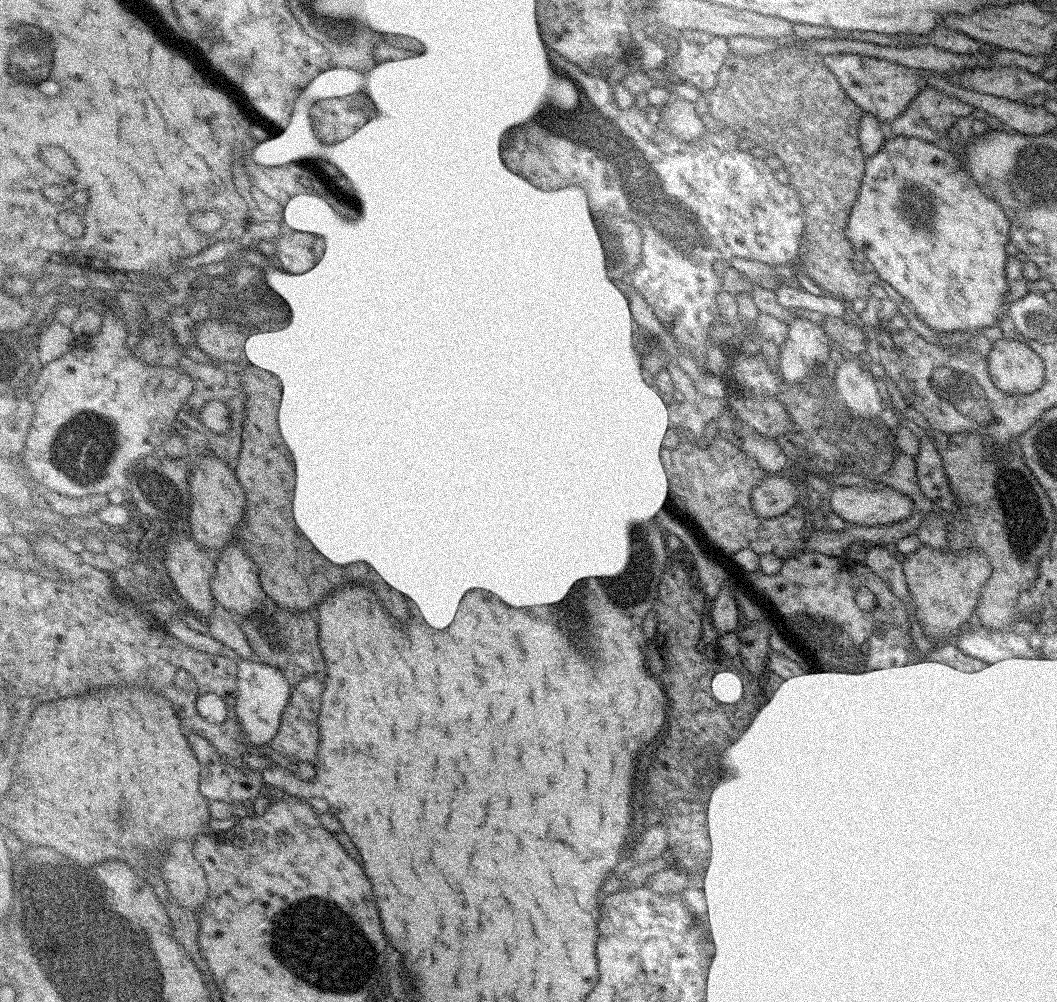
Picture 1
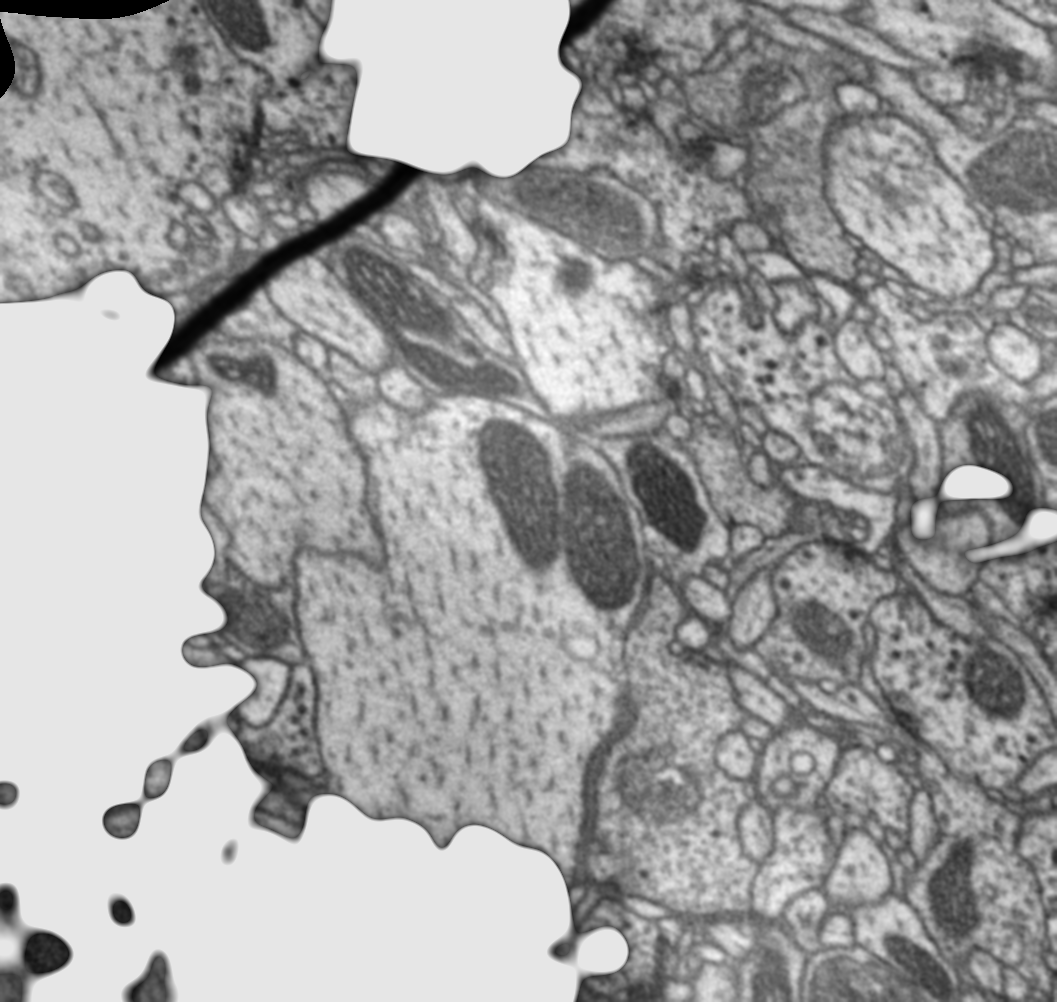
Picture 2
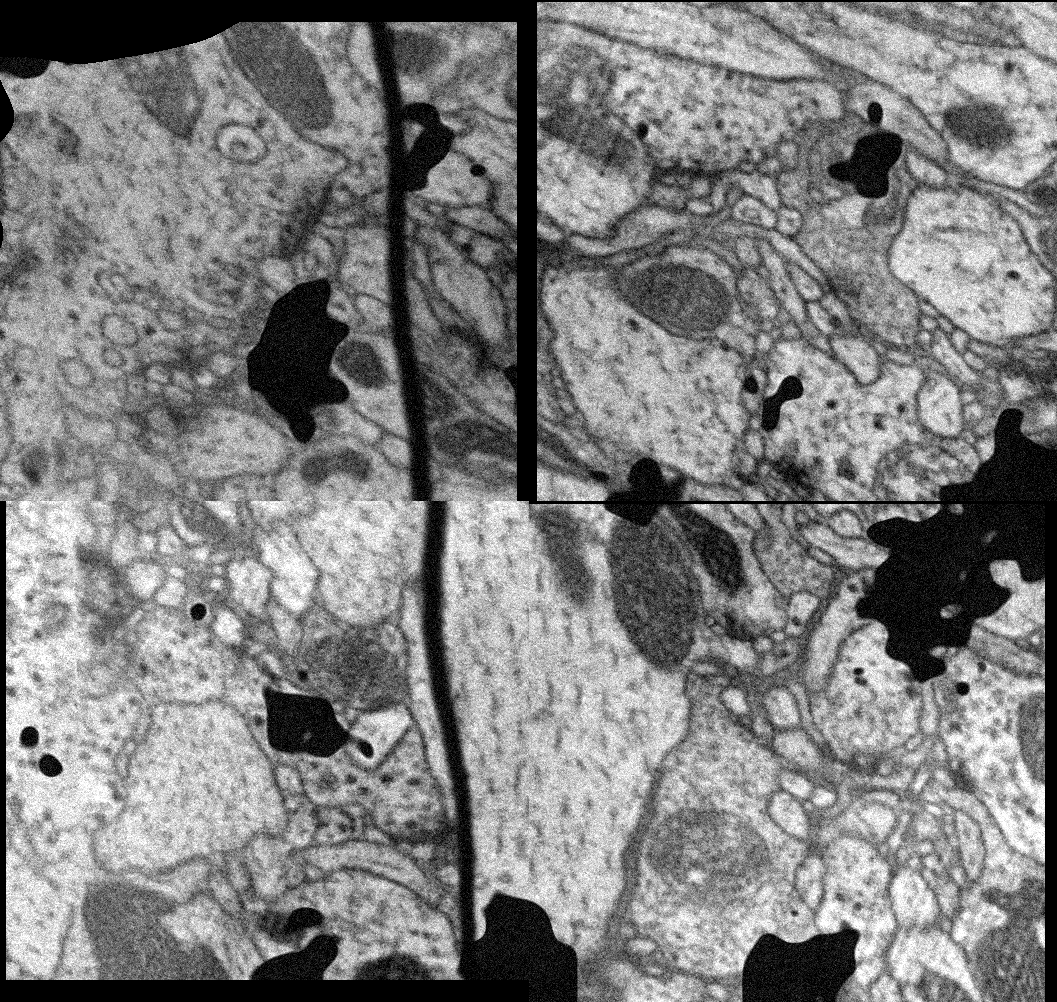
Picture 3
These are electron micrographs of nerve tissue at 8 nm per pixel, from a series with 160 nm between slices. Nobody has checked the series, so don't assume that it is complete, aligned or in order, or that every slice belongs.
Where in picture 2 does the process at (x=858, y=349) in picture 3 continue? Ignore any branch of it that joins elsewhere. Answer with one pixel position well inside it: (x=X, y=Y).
(x=795, y=304)

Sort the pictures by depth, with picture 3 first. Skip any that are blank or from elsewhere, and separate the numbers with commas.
3, 2, 1

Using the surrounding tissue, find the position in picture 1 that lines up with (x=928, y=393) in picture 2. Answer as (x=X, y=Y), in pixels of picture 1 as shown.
(x=923, y=404)

